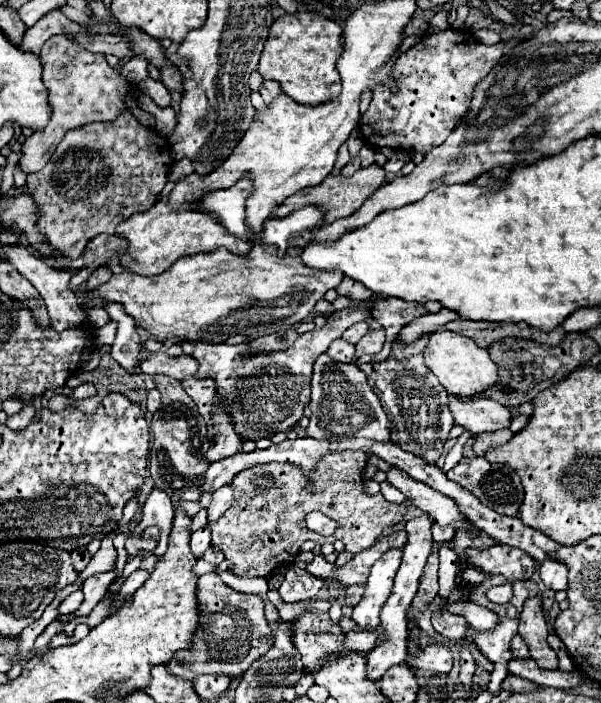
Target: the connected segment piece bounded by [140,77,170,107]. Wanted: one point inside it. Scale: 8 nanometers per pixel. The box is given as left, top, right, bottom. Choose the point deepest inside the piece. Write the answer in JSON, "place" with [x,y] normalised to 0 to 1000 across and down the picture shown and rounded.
{"place":[258,127]}

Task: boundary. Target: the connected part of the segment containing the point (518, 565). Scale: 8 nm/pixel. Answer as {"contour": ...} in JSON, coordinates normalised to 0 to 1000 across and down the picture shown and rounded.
{"contour":[[[822,775],[822,778],[805,781],[805,784],[782,781],[782,784],[775,784],[775,792],[779,792],[775,801],[782,807],[799,807],[815,818],[839,818],[842,821],[844,829],[839,832],[837,845],[812,851],[829,859],[850,853],[852,826],[882,824],[889,815],[885,792],[859,778],[849,778],[849,775]]]}

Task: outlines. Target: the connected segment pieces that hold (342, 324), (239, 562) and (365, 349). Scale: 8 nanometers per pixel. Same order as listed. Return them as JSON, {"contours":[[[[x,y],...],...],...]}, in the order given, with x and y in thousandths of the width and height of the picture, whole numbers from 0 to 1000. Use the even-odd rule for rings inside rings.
{"contours":[[[[636,422],[602,428],[546,448],[539,465],[502,474],[486,494],[453,505],[413,505],[409,491],[353,491],[343,485],[326,485],[319,502],[333,516],[326,536],[353,536],[359,542],[359,556],[373,562],[373,570],[379,573],[386,587],[386,599],[393,602],[393,613],[399,613],[403,624],[426,627],[436,622],[449,622],[459,613],[476,613],[479,607],[496,602],[506,576],[516,570],[516,550],[509,548],[519,539],[519,519],[526,508],[539,502],[559,479],[569,479],[569,474],[582,462],[609,457],[616,451],[619,434],[632,425]]],[[[559,642],[532,650],[526,667],[512,679],[489,659],[446,659],[399,670],[386,684],[389,716],[379,724],[379,733],[366,738],[366,744],[379,744],[379,755],[386,755],[386,761],[353,758],[353,775],[389,801],[386,815],[399,821],[446,821],[459,804],[476,801],[476,795],[486,798],[486,792],[496,789],[499,775],[511,768],[536,777],[566,767],[572,770],[579,787],[612,781],[642,750],[669,741],[676,718],[666,718],[666,735],[656,735],[652,716],[606,698],[602,670],[609,659],[612,653],[606,642]],[[443,676],[456,684],[456,690],[436,698],[426,693],[426,681]],[[516,727],[536,727],[552,735],[562,744],[556,761],[536,764],[516,755],[506,741]]],[[[616,471],[612,477],[606,477],[596,488],[592,488],[592,508],[602,508],[602,505],[622,505],[636,496],[642,479],[639,479],[639,471]]]]}

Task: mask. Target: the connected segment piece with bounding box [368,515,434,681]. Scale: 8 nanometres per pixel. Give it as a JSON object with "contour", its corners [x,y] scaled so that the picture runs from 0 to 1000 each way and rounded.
{"contour":[[[699,733],[699,735],[689,735],[676,744],[676,758],[679,758],[679,772],[672,778],[672,789],[669,789],[669,801],[666,801],[666,809],[659,815],[659,824],[656,824],[656,838],[652,838],[652,846],[646,849],[646,855],[639,858],[636,869],[632,869],[632,886],[636,886],[636,898],[639,898],[639,909],[629,920],[622,920],[616,929],[612,929],[612,966],[626,969],[639,960],[639,954],[659,943],[672,943],[676,937],[676,912],[679,912],[679,866],[682,866],[682,858],[686,858],[686,849],[692,846],[692,838],[696,838],[696,824],[705,812],[705,804],[709,804],[709,795],[715,789],[715,781],[719,781],[719,758],[715,758],[715,750],[719,750],[719,735],[715,733]]]}

